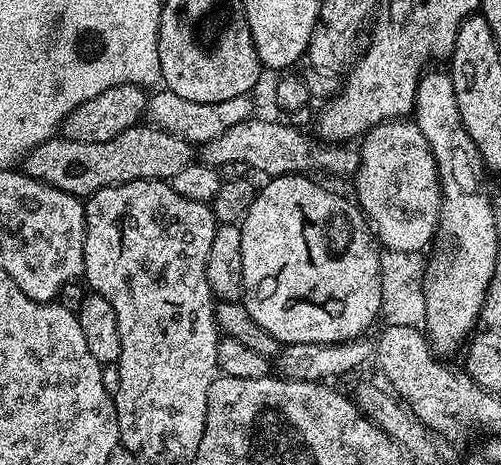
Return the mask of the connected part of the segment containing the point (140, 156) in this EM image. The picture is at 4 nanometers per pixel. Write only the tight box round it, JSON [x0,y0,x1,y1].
[23,125,194,197]

